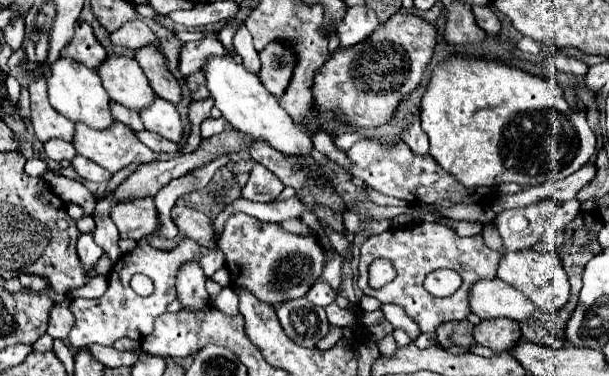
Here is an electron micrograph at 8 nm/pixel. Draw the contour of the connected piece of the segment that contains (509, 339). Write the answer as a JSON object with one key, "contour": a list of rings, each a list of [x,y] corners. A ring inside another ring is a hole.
{"contour":[[[487,319],[475,325],[473,337],[479,345],[493,349],[495,353],[507,351],[515,345],[515,341],[521,337],[521,329],[517,321],[509,319]]]}

